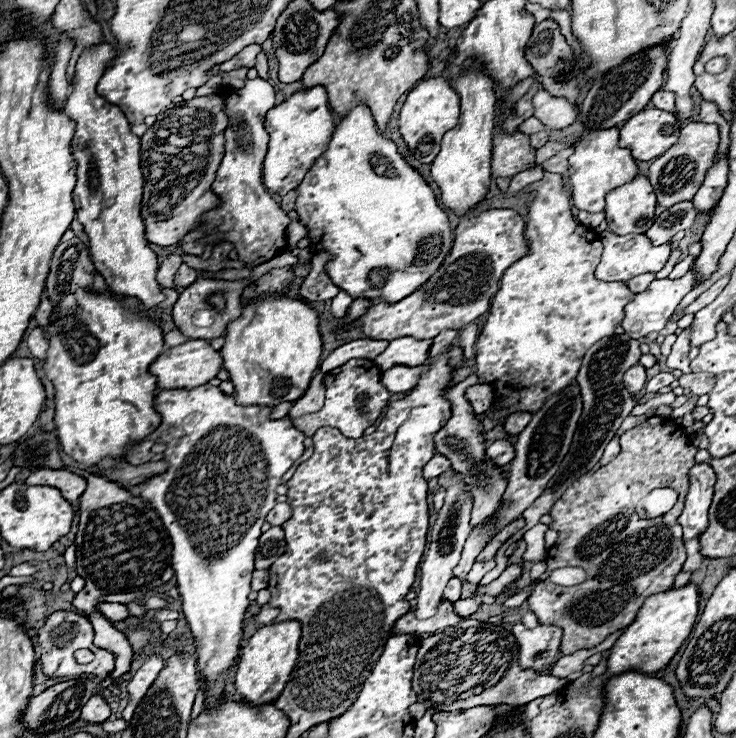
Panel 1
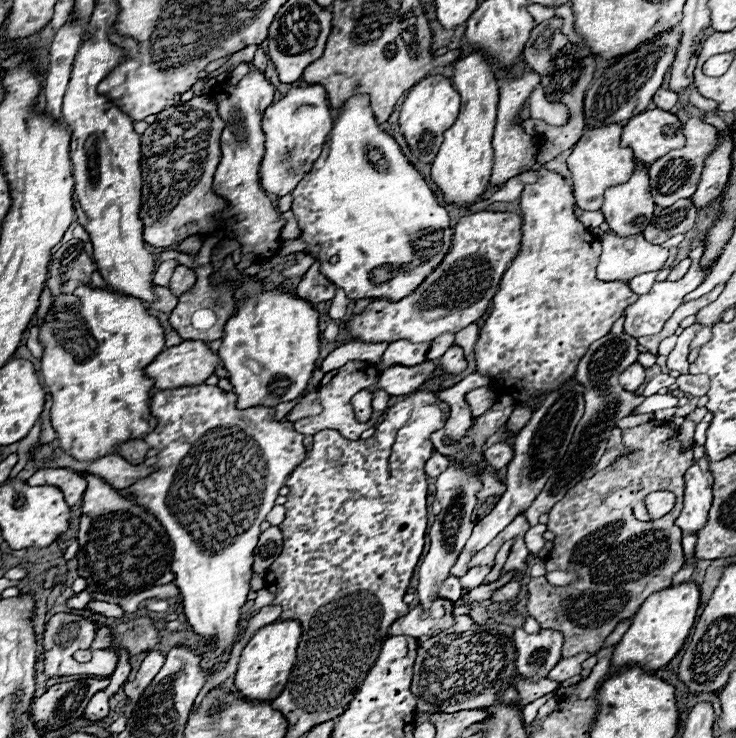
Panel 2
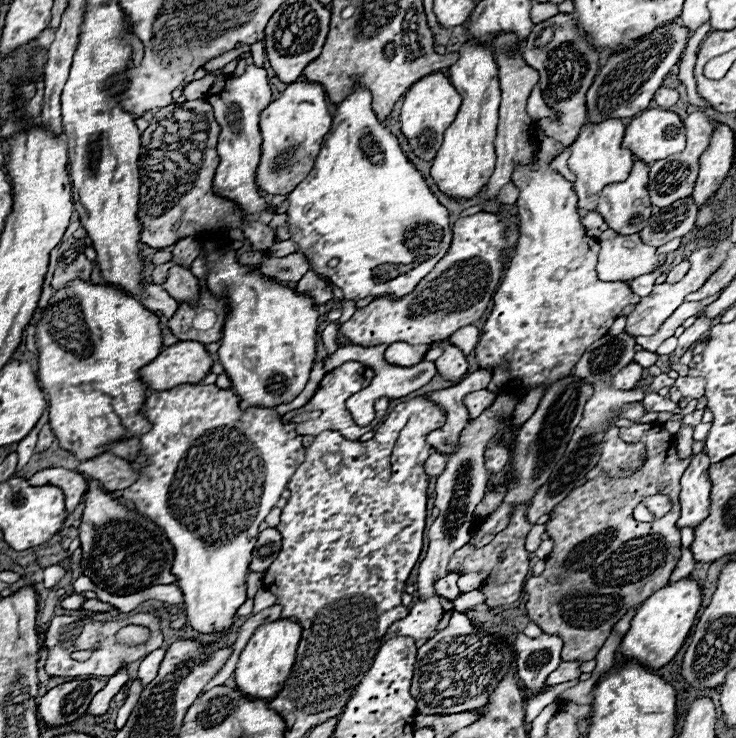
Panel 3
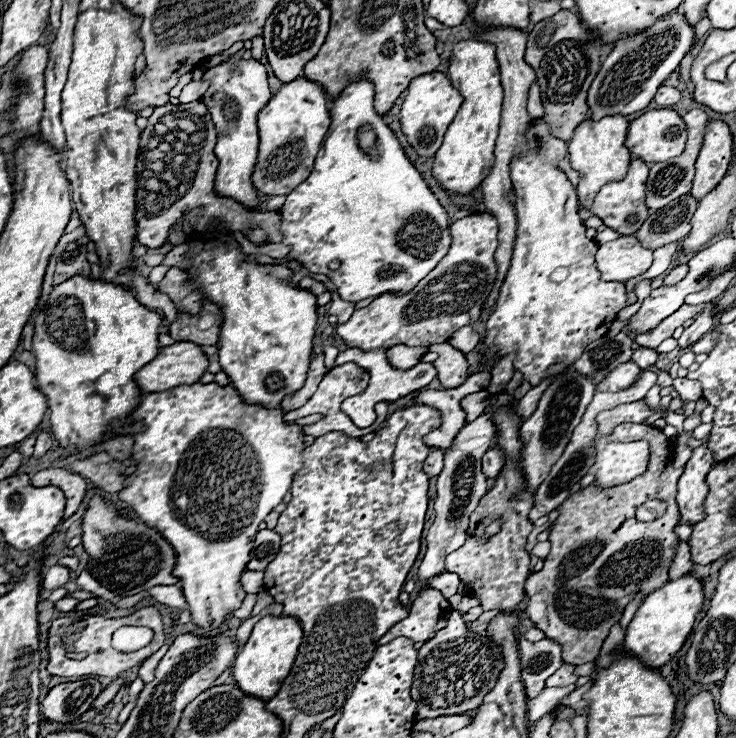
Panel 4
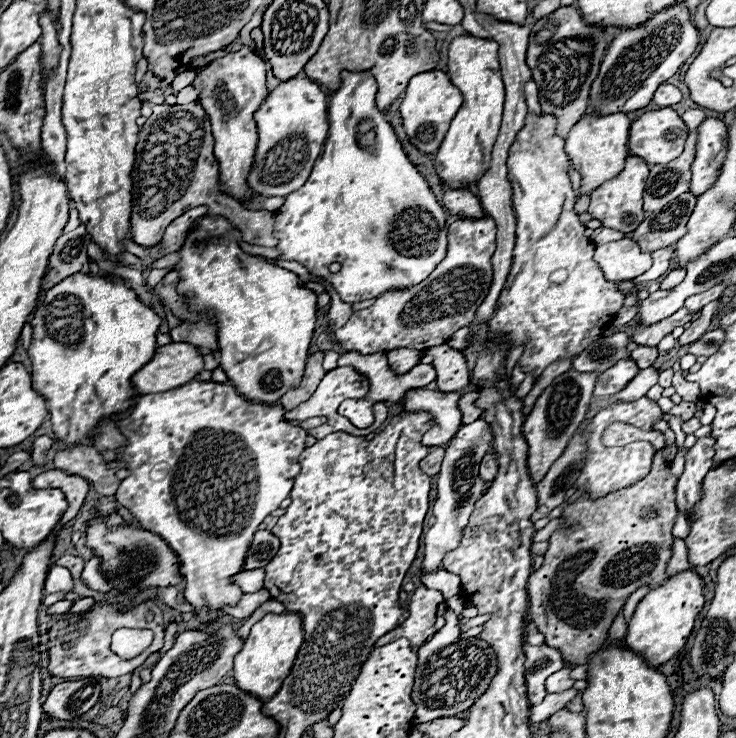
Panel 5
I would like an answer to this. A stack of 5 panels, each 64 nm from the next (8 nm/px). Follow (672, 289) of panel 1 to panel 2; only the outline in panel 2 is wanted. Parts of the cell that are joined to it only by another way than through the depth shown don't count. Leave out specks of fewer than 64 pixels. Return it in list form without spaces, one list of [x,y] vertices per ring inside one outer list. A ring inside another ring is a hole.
[[[702,246],[694,248],[694,250],[689,253],[692,266],[690,266],[688,272],[686,272],[686,276],[684,276],[682,280],[676,280],[676,282],[666,282],[666,280],[664,280],[664,282],[654,282],[654,286],[652,286],[652,290],[650,290],[648,294],[640,296],[632,306],[628,306],[628,310],[626,310],[626,322],[624,322],[624,332],[626,332],[626,334],[630,334],[630,336],[634,336],[634,338],[640,338],[640,336],[650,336],[650,334],[656,334],[656,332],[662,330],[664,322],[666,322],[666,320],[672,316],[672,312],[682,304],[682,298],[684,298],[688,292],[696,290],[696,288],[700,286],[700,282],[704,282],[704,278],[706,278],[706,274],[708,274],[708,268],[702,268],[702,266],[700,266],[702,254],[704,254],[704,248],[702,248]]]

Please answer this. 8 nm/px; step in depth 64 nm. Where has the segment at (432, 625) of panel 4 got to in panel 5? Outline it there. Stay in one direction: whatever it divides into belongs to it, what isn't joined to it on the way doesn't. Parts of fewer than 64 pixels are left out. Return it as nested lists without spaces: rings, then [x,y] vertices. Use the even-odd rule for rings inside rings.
[[[416,588],[412,598],[410,598],[410,606],[408,606],[408,620],[404,624],[400,624],[396,630],[384,634],[374,646],[386,646],[392,640],[398,638],[408,638],[412,648],[420,648],[430,636],[434,636],[442,624],[438,622],[438,606],[444,602],[442,594],[438,590],[430,590],[430,588]]]

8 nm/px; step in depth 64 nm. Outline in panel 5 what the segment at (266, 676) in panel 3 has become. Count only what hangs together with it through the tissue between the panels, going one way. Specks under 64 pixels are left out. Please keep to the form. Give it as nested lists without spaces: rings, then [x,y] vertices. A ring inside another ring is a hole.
[[[294,612],[266,614],[260,622],[256,622],[244,642],[244,648],[234,656],[232,676],[236,678],[238,688],[258,698],[272,698],[294,666],[296,654],[302,646],[302,636],[302,618]]]

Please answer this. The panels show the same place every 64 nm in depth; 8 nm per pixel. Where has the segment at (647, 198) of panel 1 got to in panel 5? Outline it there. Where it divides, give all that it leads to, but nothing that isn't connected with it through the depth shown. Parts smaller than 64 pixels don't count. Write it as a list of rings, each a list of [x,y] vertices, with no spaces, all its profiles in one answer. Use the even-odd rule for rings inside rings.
[[[628,156],[626,158],[626,164],[624,164],[624,170],[612,178],[612,180],[606,180],[602,186],[594,188],[590,192],[590,208],[588,212],[592,214],[592,218],[600,220],[602,226],[612,226],[624,234],[636,230],[636,226],[644,220],[644,210],[642,210],[642,192],[644,192],[644,186],[646,186],[646,178],[648,178],[648,164],[638,158],[638,156]]]

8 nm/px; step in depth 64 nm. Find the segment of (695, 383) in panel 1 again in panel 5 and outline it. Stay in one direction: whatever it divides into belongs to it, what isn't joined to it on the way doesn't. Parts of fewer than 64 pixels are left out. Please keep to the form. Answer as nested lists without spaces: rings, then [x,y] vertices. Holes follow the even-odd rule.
[[[678,370],[678,372],[674,374],[672,386],[676,388],[676,394],[682,396],[684,402],[696,402],[696,400],[700,398],[700,388],[698,388],[698,384],[688,382],[688,380],[682,376],[682,370]]]

